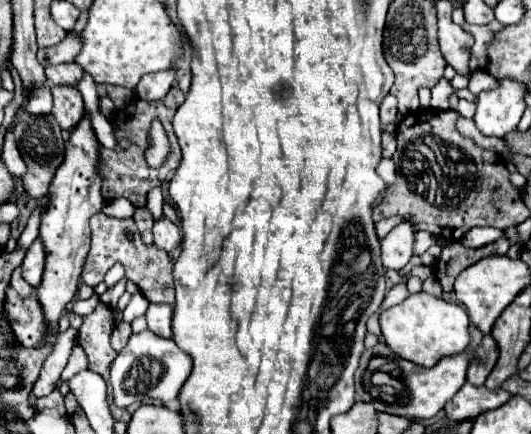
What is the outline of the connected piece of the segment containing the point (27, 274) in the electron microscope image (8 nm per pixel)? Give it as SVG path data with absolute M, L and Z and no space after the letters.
M38 238L26 252L26 258L22 262L22 278L30 286L38 286L42 280L42 272L44 272L44 246Z

